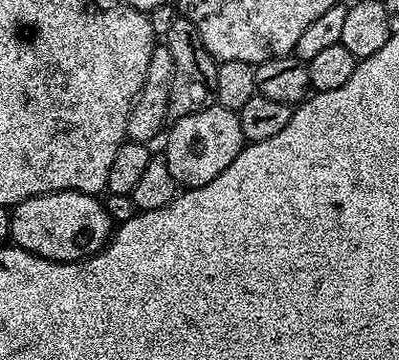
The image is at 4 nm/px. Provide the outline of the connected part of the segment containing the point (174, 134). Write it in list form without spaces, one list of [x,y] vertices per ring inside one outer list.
[[[220,106],[204,108],[172,121],[168,132],[163,149],[167,170],[171,170],[171,178],[175,178],[175,182],[185,190],[207,186],[207,182],[219,178],[247,143],[237,113]]]

